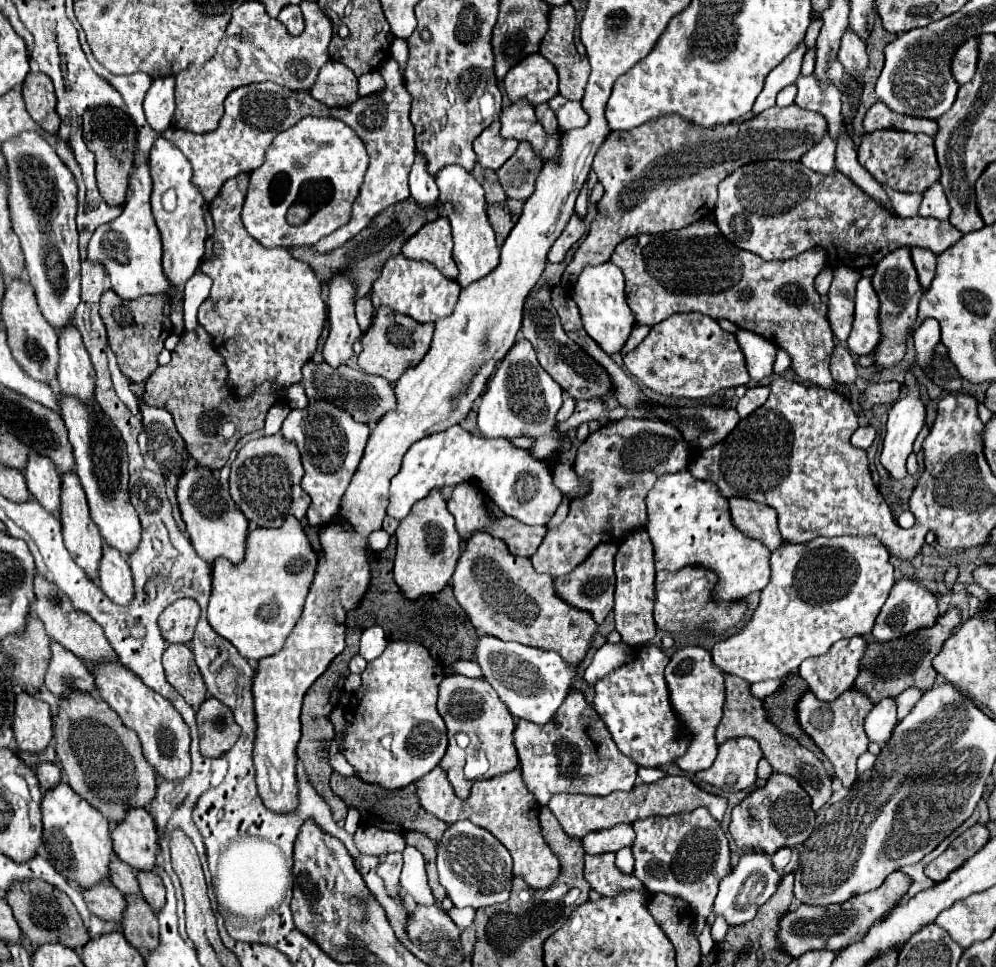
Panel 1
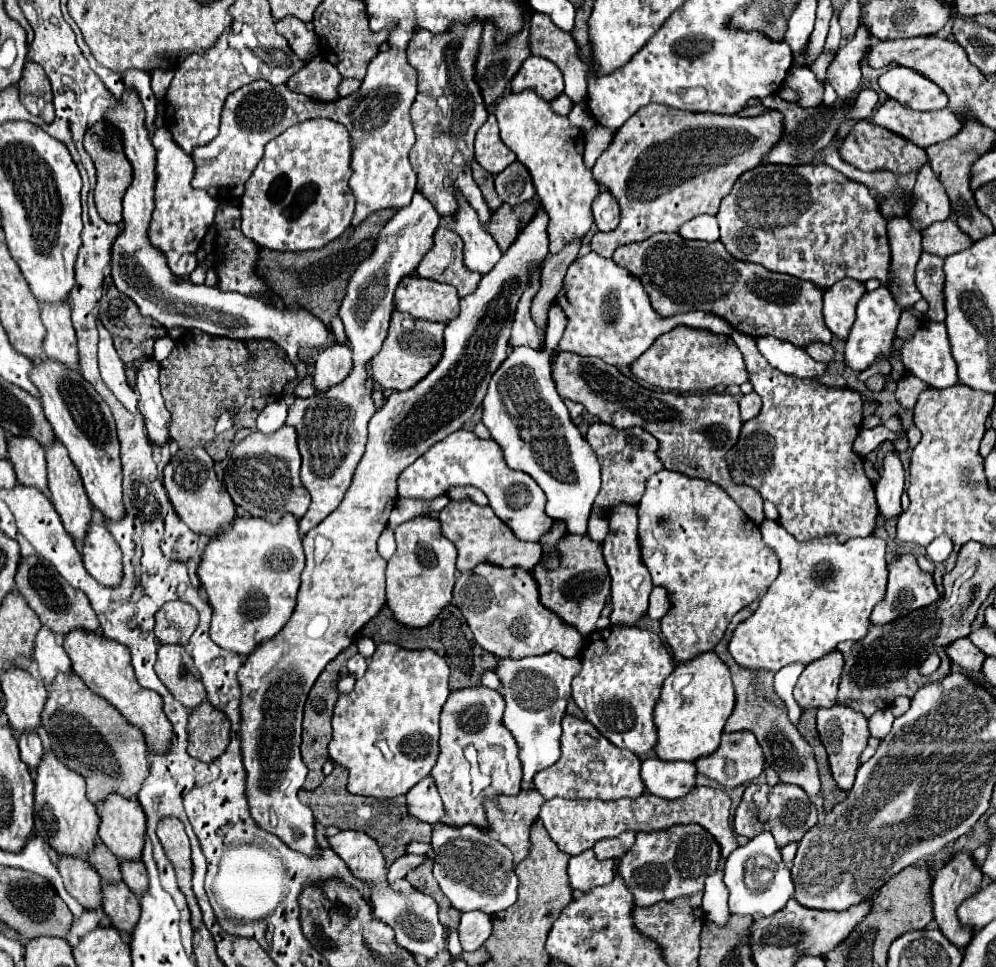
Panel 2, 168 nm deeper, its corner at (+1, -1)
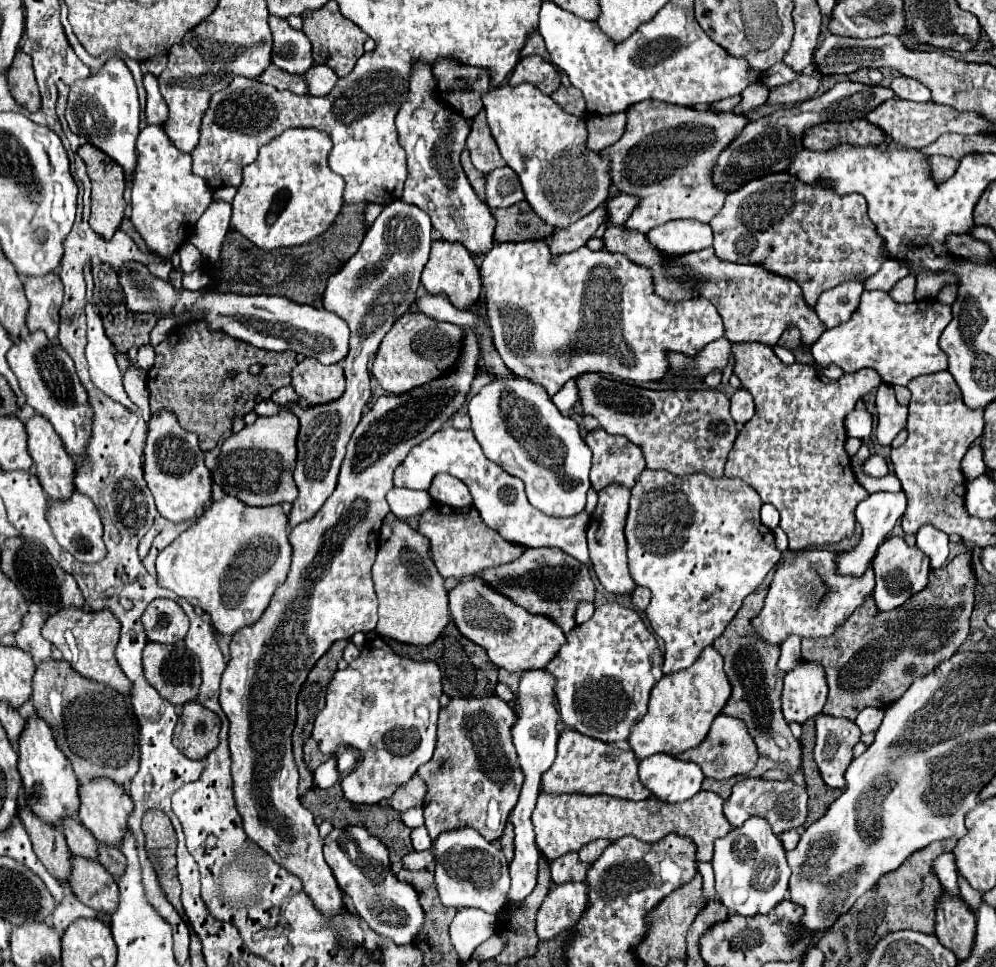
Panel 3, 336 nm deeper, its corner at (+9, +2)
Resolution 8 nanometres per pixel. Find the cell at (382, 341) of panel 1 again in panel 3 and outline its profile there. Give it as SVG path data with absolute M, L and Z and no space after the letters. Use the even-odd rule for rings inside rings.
M419 312L405 314L391 326L383 342L379 344L371 368L373 378L389 394L401 394L411 388L417 388L441 376L441 372L445 372L455 364L455 358L461 352L461 338L463 338L463 328L455 324L437 322Z

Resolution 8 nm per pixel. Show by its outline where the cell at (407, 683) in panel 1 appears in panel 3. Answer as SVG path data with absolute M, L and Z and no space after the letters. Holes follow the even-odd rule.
M367 642L355 662L351 662L345 670L335 672L333 680L329 682L327 704L315 718L313 740L319 744L323 754L335 754L347 746L359 752L357 766L341 782L347 800L355 804L379 804L381 800L391 798L393 792L403 786L421 764L431 760L441 694L441 670L435 662L415 662L411 658L403 658L387 644Z

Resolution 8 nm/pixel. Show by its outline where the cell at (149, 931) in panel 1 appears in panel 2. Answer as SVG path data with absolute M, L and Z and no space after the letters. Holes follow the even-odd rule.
M103 883L103 911L111 917L113 927L125 935L131 935L139 921L139 897L123 883Z

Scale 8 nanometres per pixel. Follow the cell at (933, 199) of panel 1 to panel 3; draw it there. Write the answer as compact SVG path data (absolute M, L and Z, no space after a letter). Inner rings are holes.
M929 156L927 160L929 160L929 170L931 170L931 176L933 176L935 184L941 184L941 182L949 180L959 166L957 160L947 158L947 156Z

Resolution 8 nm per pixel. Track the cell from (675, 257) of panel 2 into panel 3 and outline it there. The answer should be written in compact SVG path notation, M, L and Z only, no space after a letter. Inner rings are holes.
M609 226L605 236L603 236L603 242L605 242L605 250L619 252L619 254L627 256L631 262L649 268L651 274L653 274L653 290L663 300L667 300L667 302L683 302L683 300L695 300L695 298L709 300L717 308L721 318L723 318L725 338L729 342L763 342L767 346L775 346L779 336L781 336L781 332L785 332L787 328L795 326L795 328L799 328L803 332L805 342L813 344L815 340L819 340L821 332L825 332L825 326L817 318L815 310L803 300L803 292L801 292L799 284L795 284L791 278L783 278L779 274L763 270L761 266L749 266L749 264L737 264L737 262L719 260L715 256L713 248L705 248L705 250L699 250L699 252L687 252L687 254L679 254L679 256L667 256L667 254L659 252L649 242L649 238L645 234L623 230L621 226Z

